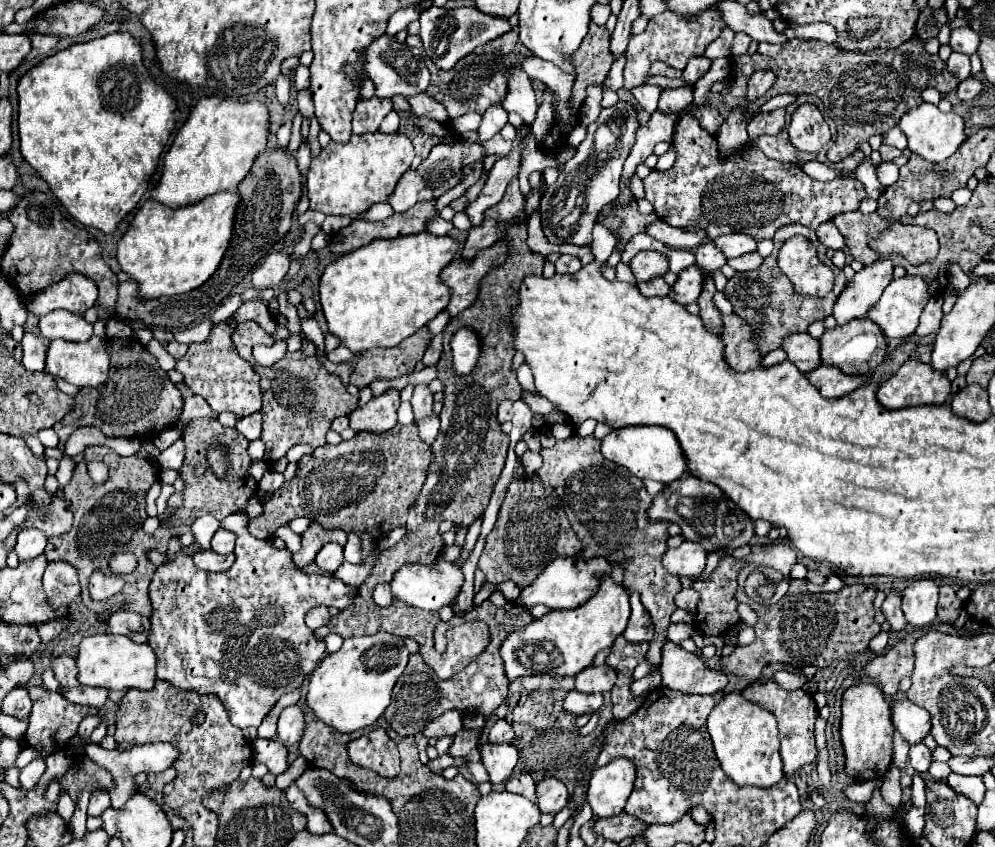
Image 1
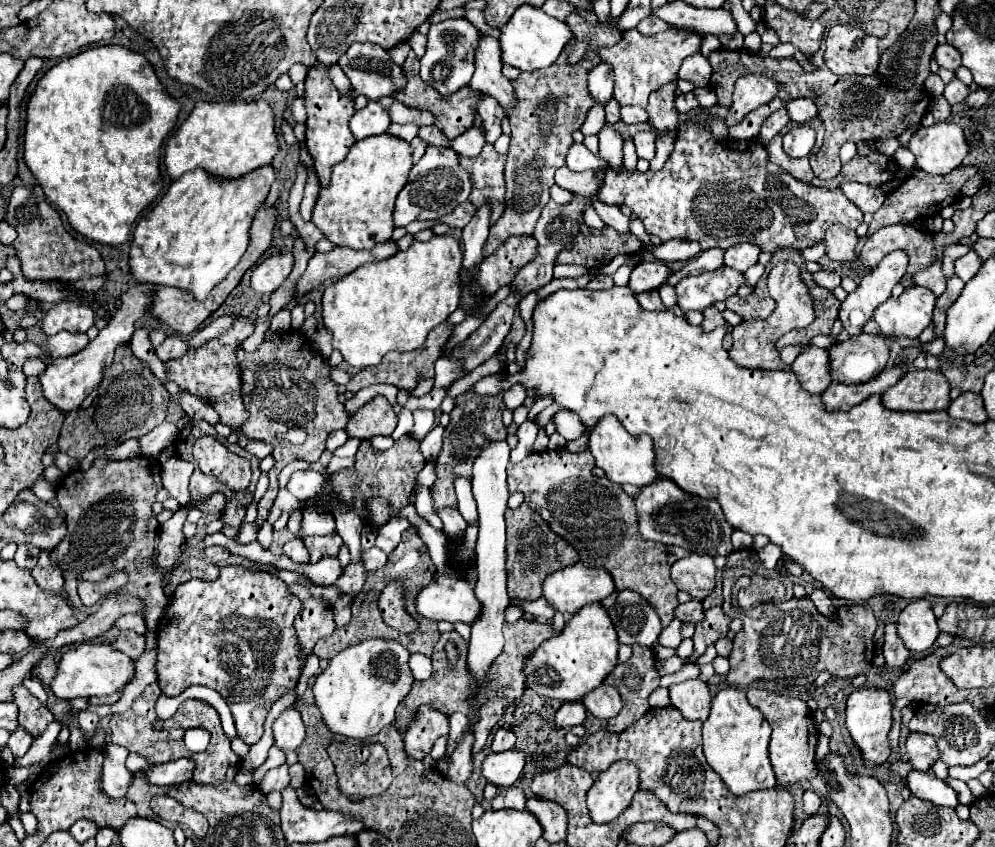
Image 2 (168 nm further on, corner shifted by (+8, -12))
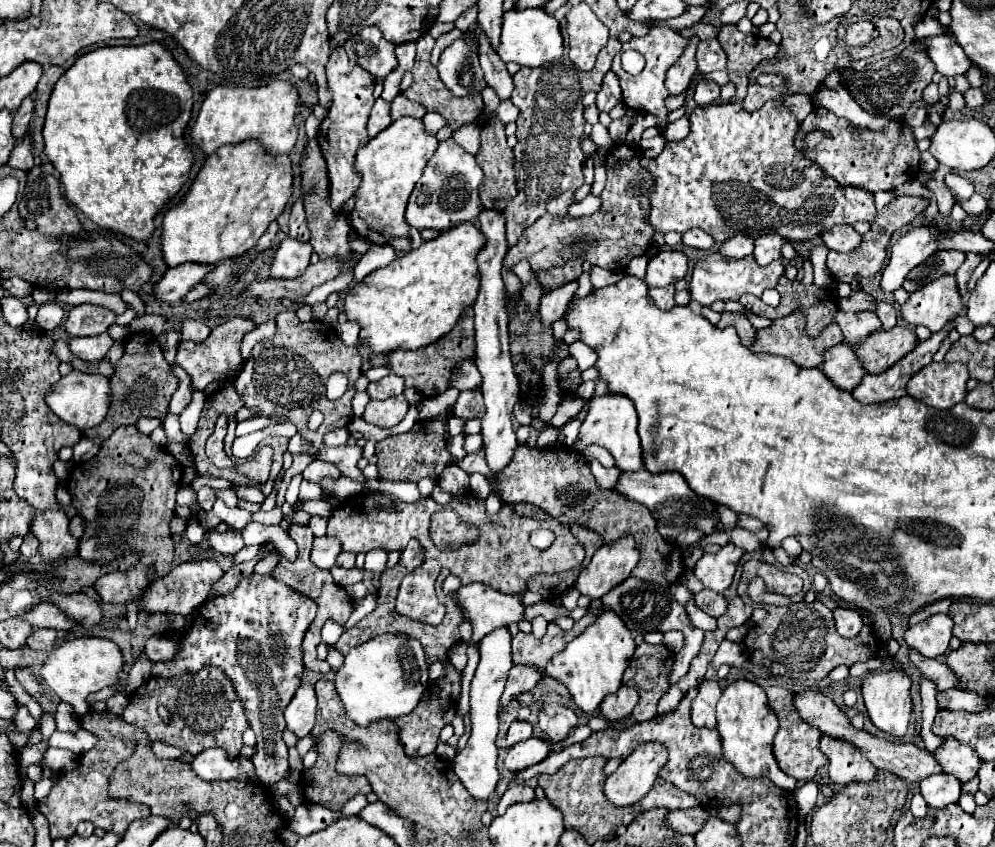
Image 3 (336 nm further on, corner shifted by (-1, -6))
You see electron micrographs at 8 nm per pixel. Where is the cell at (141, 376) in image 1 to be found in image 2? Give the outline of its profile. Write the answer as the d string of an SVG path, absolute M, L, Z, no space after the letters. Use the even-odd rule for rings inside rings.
M120 345L114 355L114 363L104 371L104 379L98 387L98 397L88 409L70 411L64 419L58 451L82 461L96 445L106 445L114 439L140 439L160 423L164 423L170 403L170 393L164 389L160 379L150 371L146 363L136 359L128 345Z

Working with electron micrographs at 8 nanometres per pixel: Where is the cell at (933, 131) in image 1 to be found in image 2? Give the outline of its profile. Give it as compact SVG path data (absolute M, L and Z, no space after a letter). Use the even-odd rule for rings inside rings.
M942 121L920 127L908 141L908 149L916 155L918 169L930 175L946 175L962 163L968 143L960 125Z

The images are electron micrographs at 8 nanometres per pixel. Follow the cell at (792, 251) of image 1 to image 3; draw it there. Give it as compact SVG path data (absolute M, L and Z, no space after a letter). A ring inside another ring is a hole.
M797 311L797 313L791 313L787 317L781 317L777 321L773 321L773 325L769 329L759 331L757 345L753 345L751 351L753 353L769 353L769 355L787 357L795 365L809 369L809 367L823 365L823 353L827 349L831 349L833 345L839 345L839 343L843 343L843 333L841 333L839 325L827 325L817 337L809 337L805 333L805 315L801 311Z

